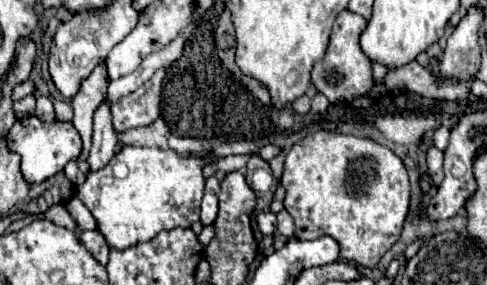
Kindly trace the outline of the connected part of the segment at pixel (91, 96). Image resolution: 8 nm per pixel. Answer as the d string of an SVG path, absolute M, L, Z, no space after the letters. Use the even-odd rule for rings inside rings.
M102 64L82 82L80 92L74 96L72 100L72 108L74 108L74 118L72 124L74 128L80 132L84 148L78 160L86 160L88 150L90 150L90 142L92 142L92 118L94 112L98 110L98 106L104 102L104 94L108 88L108 76L102 68Z

